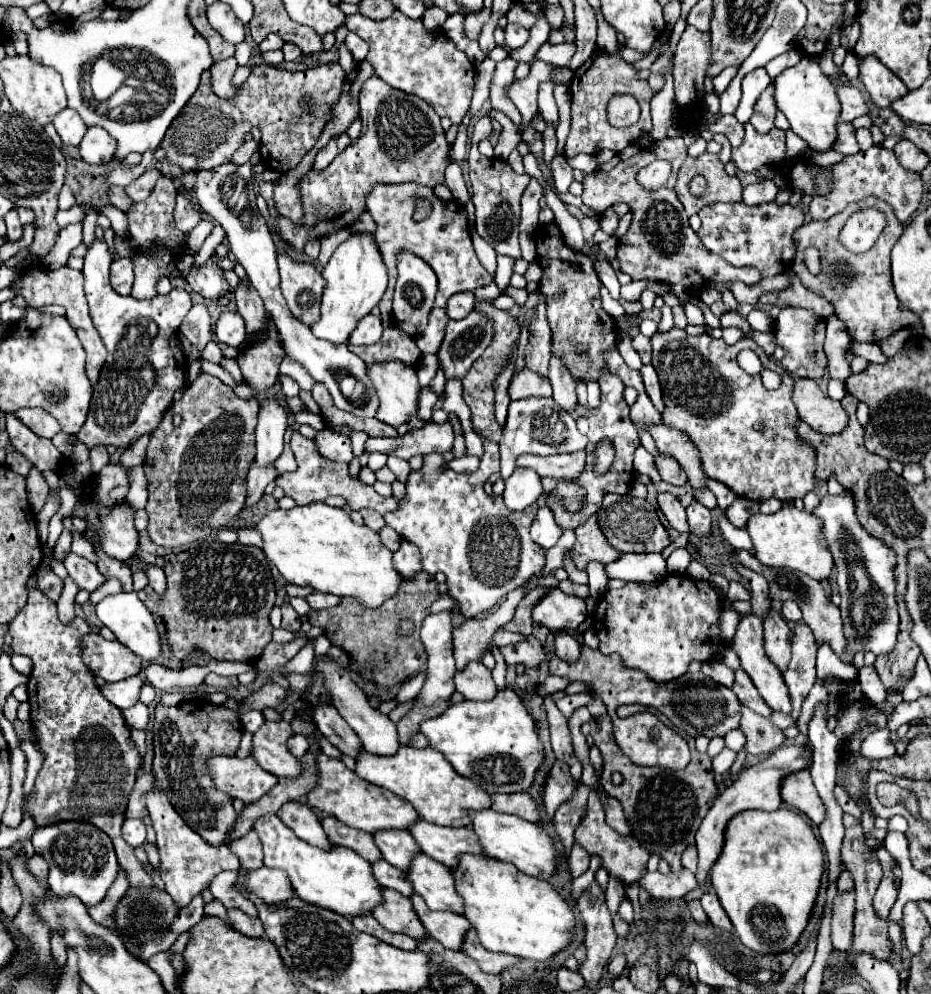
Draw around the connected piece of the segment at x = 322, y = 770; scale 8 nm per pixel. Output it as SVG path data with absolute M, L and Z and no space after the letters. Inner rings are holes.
M316 752L314 758L318 768L318 780L316 780L316 786L308 792L306 804L316 808L318 812L336 816L346 826L358 828L370 834L382 828L408 828L418 820L418 812L412 808L412 804L408 804L406 800L400 800L398 796L390 794L380 786L372 786L370 782L354 776L354 772L348 770L342 764L342 760L330 758L324 752Z

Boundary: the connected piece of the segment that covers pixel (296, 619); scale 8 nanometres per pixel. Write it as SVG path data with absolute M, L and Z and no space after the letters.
M284 602L282 604L282 628L296 632L296 630L300 630L300 626L302 626L302 622L300 622L300 616L296 614L296 610L290 606L290 602Z

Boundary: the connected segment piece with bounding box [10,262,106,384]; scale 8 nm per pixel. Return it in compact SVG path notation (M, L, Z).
M40 262L32 264L32 266L26 266L20 274L18 280L12 282L10 286L14 292L18 292L20 296L24 296L24 300L28 302L28 306L50 306L50 304L58 304L58 306L64 306L66 308L66 318L70 322L70 326L76 330L84 350L86 350L86 374L90 378L92 384L98 382L98 374L100 374L100 368L106 360L106 348L104 348L104 342L100 340L94 324L92 324L92 318L88 314L88 304L86 304L86 298L84 298L84 276L80 270L72 270L68 266L62 266L58 270L50 270L46 266L42 266Z

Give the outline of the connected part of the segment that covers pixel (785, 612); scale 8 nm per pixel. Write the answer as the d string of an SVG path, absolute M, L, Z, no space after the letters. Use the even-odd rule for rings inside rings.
M786 600L786 602L782 604L780 614L782 614L782 618L788 620L788 622L798 622L798 620L802 618L802 612L800 612L800 608L798 608L798 604L796 604L794 600Z

